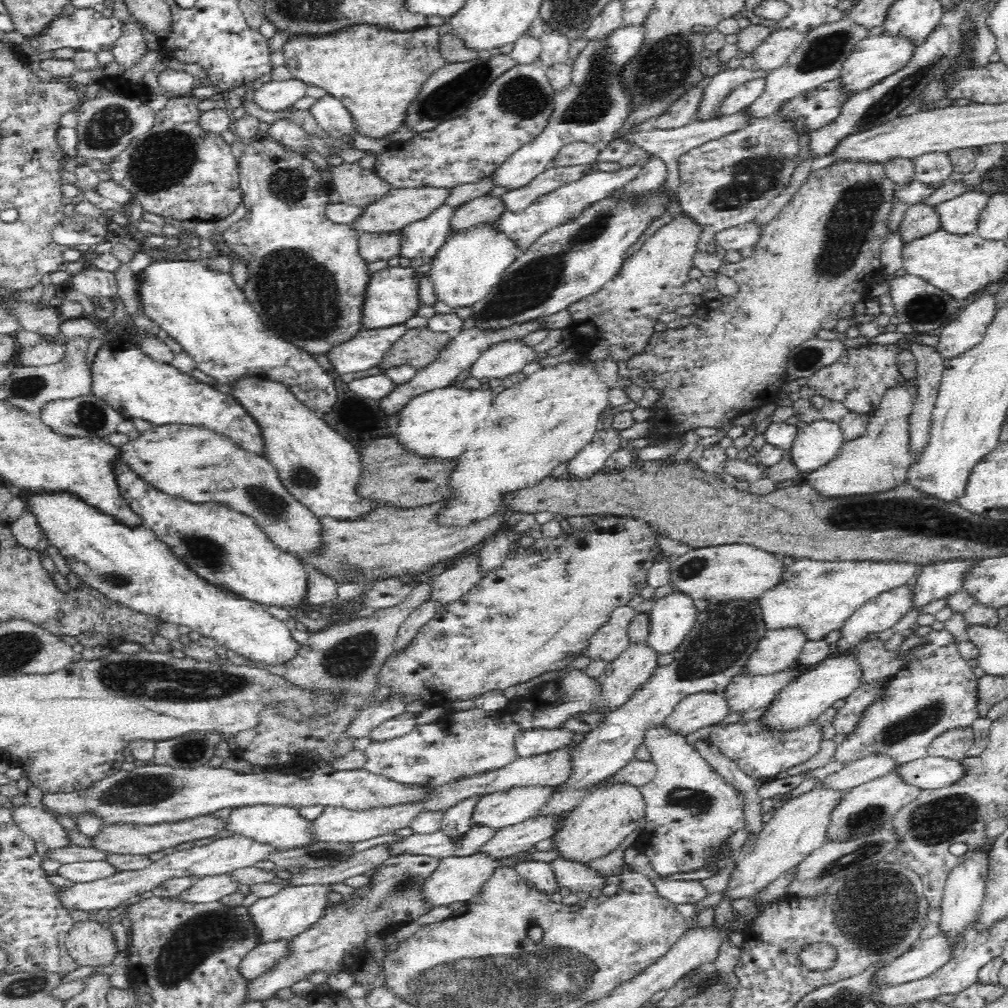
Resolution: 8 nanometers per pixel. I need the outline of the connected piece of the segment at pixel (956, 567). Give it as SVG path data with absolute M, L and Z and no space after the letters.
M980 556L951 557L925 564L914 587L915 607L921 608L963 589L967 576L982 560Z

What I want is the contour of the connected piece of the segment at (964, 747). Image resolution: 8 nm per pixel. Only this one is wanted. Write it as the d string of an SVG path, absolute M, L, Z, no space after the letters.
M972 725L942 731L927 746L930 756L943 756L952 760L965 758L965 752L973 745L974 729Z

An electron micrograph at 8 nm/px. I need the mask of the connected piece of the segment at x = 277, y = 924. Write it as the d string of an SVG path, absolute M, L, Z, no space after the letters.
M318 883L281 888L273 896L258 899L249 909L258 929L262 930L262 942L280 939L292 940L306 930L310 930L314 924L324 919L334 905L330 901L330 894L334 894L334 892L336 892L336 883Z

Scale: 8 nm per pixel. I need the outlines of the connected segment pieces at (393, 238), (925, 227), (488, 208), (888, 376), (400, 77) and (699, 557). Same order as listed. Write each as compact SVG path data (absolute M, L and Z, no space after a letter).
M401 231L396 232L361 232L359 233L360 255L366 261L389 260L402 252Z
M928 202L912 204L906 210L902 224L900 224L900 236L902 240L912 240L923 234L934 232L941 227L942 219L938 205Z
M486 193L484 196L478 196L457 208L456 215L452 219L452 231L468 228L478 221L496 221L505 209L507 209L507 203L504 195Z
M868 344L859 348L846 348L834 364L823 366L809 376L807 386L826 399L844 403L849 411L872 413L885 388L905 379L896 364L896 356L901 350L901 344Z
M358 25L353 27L344 28L336 34L326 36L326 38L309 38L298 36L290 42L287 42L283 48L283 55L285 58L285 65L289 69L291 74L294 74L295 79L302 81L303 84L308 86L317 86L326 91L326 95L340 101L342 105L350 112L355 121L357 130L368 138L374 138L378 140L386 139L396 132L400 132L402 128L406 128L407 121L406 116L409 114L410 106L418 99L420 93L424 89L426 82L437 72L442 66L447 64L445 56L442 55L440 48L440 32L438 27L426 26L418 30L410 32L394 32L390 30L384 30L374 26Z
M714 545L709 548L691 549L684 556L676 557L672 568L672 588L688 592L692 598L703 598L710 603L725 603L725 600L760 599L766 592L774 591L786 580L789 560L765 552L754 545Z

